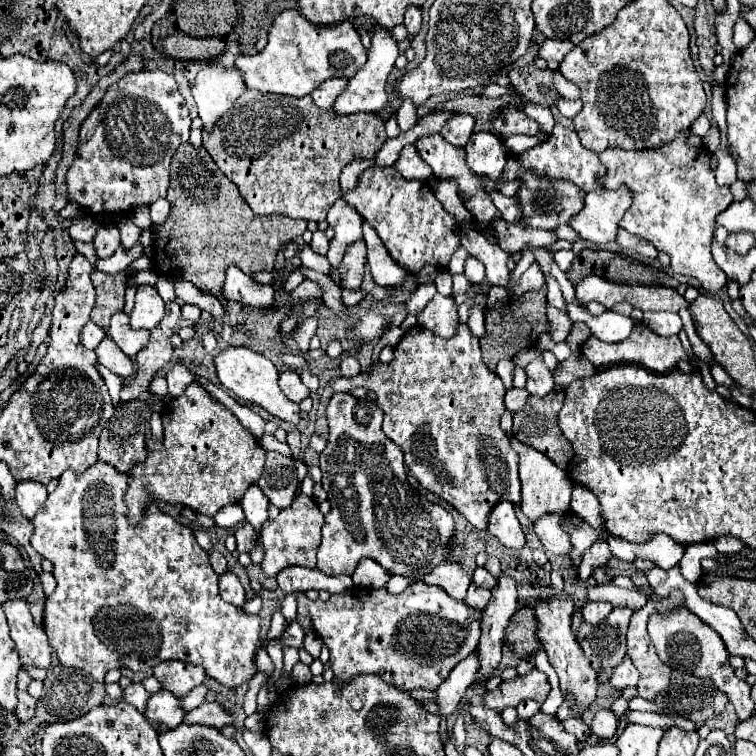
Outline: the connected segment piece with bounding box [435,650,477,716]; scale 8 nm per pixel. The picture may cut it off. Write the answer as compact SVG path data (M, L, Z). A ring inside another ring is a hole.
M477 650L469 658L461 660L461 664L457 664L455 670L451 670L449 678L435 690L437 702L441 706L441 714L443 716L453 714L467 688L475 682L477 682Z

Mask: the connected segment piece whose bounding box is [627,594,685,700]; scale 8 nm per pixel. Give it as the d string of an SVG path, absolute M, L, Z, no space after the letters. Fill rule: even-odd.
M673 594L673 598L651 596L651 600L641 610L635 610L633 616L631 616L629 630L627 630L627 656L633 660L633 664L641 672L641 678L639 678L637 686L639 686L639 696L645 698L645 700L653 700L661 690L667 690L669 688L669 674L671 674L671 668L657 658L657 652L655 652L655 648L651 644L651 638L647 634L647 620L657 610L669 612L669 610L677 610L677 608L685 608L685 602L681 602L681 594Z

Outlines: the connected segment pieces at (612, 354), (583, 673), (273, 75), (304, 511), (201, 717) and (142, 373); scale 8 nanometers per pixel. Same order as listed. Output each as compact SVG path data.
M637 322L631 336L623 342L615 342L615 344L609 344L609 342L603 342L595 336L591 336L583 346L581 346L581 354L595 366L609 366L609 364L639 364L651 372L657 372L657 374L667 374L667 372L673 372L677 370L677 362L681 360L689 360L689 354L683 350L683 344L679 340L679 336L659 336L655 334L647 324L643 322Z
M561 596L561 598L549 598L549 600L539 600L531 604L535 608L537 614L537 622L539 622L539 638L543 642L543 648L549 656L551 666L555 668L555 672L559 674L559 682L561 682L561 690L563 692L573 692L581 712L583 708L595 700L597 696L597 674L591 668L589 660L585 658L585 654L579 650L577 640L571 634L571 614L573 614L573 600L569 596Z
M283 10L275 18L269 32L269 42L263 52L255 56L241 54L235 60L235 68L243 74L245 86L249 90L301 98L311 94L329 78L353 78L353 74L367 62L367 50L361 44L353 24L347 20L337 26L323 28L311 24L299 10Z
M295 494L295 500L289 508L281 510L275 520L267 520L261 526L259 544L265 550L261 570L265 576L275 576L287 566L305 566L315 568L315 554L317 554L317 540L321 538L321 524L323 516L317 514L317 502L305 494Z
M203 702L195 710L187 712L183 722L187 722L187 724L207 724L207 726L221 730L225 726L233 726L233 716L219 702Z
M167 302L165 304L165 316L163 320L151 330L151 340L149 344L137 354L137 372L131 384L125 384L121 390L121 400L137 400L147 388L151 378L161 370L173 356L173 346L171 346L171 336L181 318L181 310L177 302Z

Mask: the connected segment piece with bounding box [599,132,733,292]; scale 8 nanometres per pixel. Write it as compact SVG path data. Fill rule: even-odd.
M687 132L657 150L603 150L599 154L601 164L607 168L603 186L617 190L625 184L633 192L633 204L625 212L621 228L667 252L675 272L697 278L707 292L717 292L727 278L713 262L711 236L715 216L733 202L733 196L729 186L717 186L715 172L709 168L709 152L705 148L689 148L685 138Z

